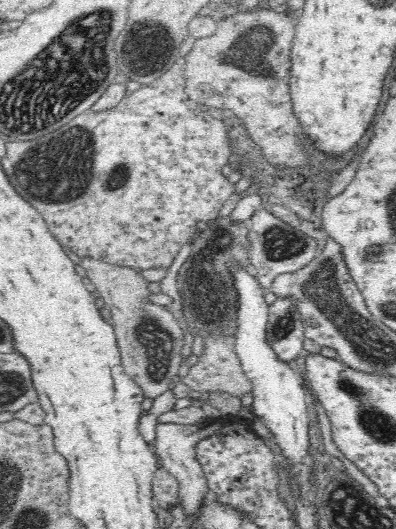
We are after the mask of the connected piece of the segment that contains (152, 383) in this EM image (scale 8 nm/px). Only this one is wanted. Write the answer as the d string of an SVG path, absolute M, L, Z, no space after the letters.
M87 255L80 257L80 265L107 303L124 370L143 388L145 397L155 399L165 393L185 360L181 354L184 341L178 315L167 312L161 305L143 301L150 291L146 288L148 281L137 274L138 270L105 264Z

